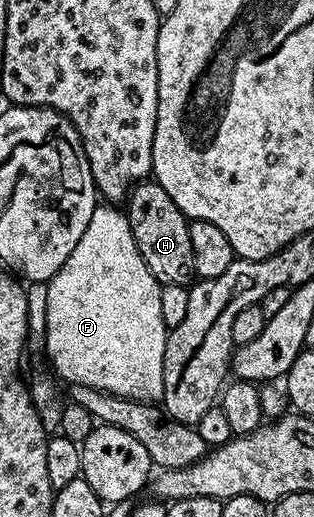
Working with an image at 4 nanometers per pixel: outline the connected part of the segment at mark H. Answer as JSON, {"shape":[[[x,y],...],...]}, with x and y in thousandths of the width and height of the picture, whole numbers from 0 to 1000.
{"shape":[[[449,350],[408,373],[401,414],[427,451],[427,474],[439,474],[439,489],[452,489],[452,505],[465,505],[465,520],[478,520],[500,547],[599,555],[627,538],[618,480],[605,474],[605,426],[541,389],[541,373],[494,350]]]}

